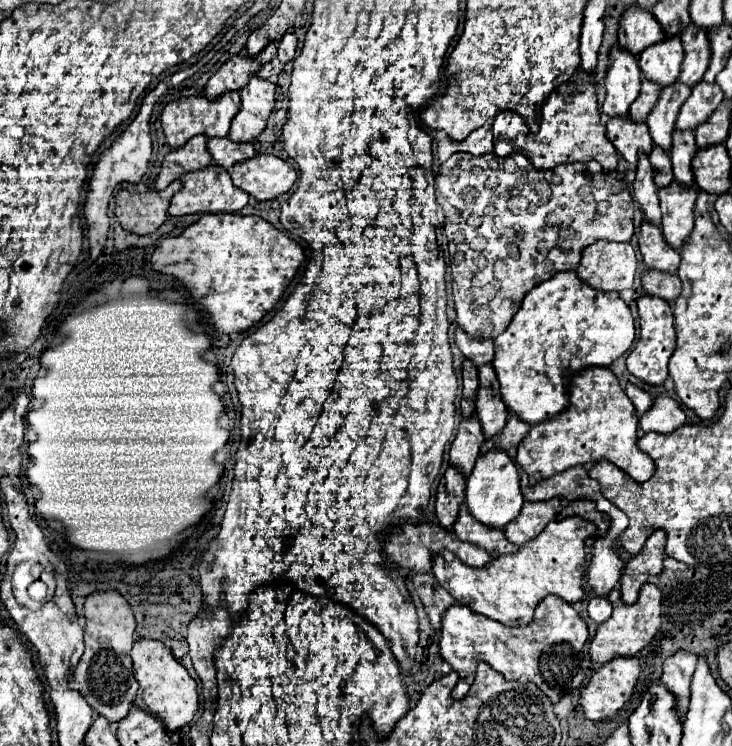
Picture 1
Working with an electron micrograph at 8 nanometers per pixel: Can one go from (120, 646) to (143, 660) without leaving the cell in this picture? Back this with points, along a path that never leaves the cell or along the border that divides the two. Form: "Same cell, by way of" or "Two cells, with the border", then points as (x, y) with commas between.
Two cells, with the border (135, 703), (139, 684), (134, 676), (133, 660), (130, 652), (136, 637)

